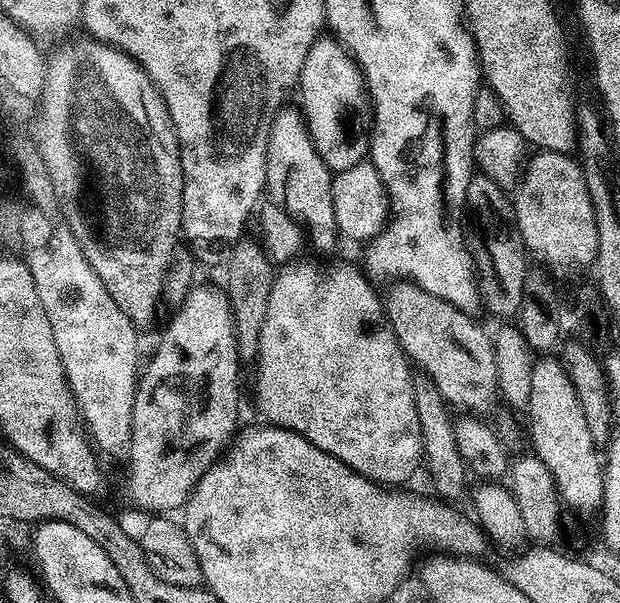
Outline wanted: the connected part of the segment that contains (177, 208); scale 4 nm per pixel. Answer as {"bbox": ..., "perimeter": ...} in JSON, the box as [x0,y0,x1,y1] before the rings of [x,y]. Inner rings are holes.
{"bbox":[35,36,183,328],"perimeter":[[[83,36],[85,38],[75,38],[72,42],[63,42],[59,47],[50,51],[53,58],[51,62],[51,82],[47,82],[47,110],[43,110],[43,126],[35,126],[37,139],[42,145],[43,158],[46,163],[51,166],[51,174],[55,174],[55,186],[59,186],[59,194],[63,194],[63,202],[67,202],[67,215],[70,215],[71,224],[75,227],[75,232],[87,255],[91,258],[99,270],[97,276],[101,278],[106,285],[106,290],[116,301],[118,308],[125,316],[129,317],[136,327],[143,328],[149,325],[157,314],[157,308],[163,300],[163,290],[165,288],[166,272],[170,268],[170,258],[173,256],[174,246],[181,242],[181,231],[183,229],[183,169],[177,164],[173,164],[173,156],[167,152],[167,148],[163,148],[163,142],[157,142],[157,134],[149,122],[145,104],[141,102],[141,88],[154,88],[155,82],[148,76],[142,66],[116,46],[111,46],[108,42],[102,42],[98,38],[92,36]],[[81,174],[83,178],[93,178],[93,180],[103,180],[103,194],[109,194],[109,210],[111,210],[111,226],[103,228],[103,236],[95,234],[95,222],[85,222],[85,218],[81,216],[81,210],[77,208],[77,190],[81,184]]]}

